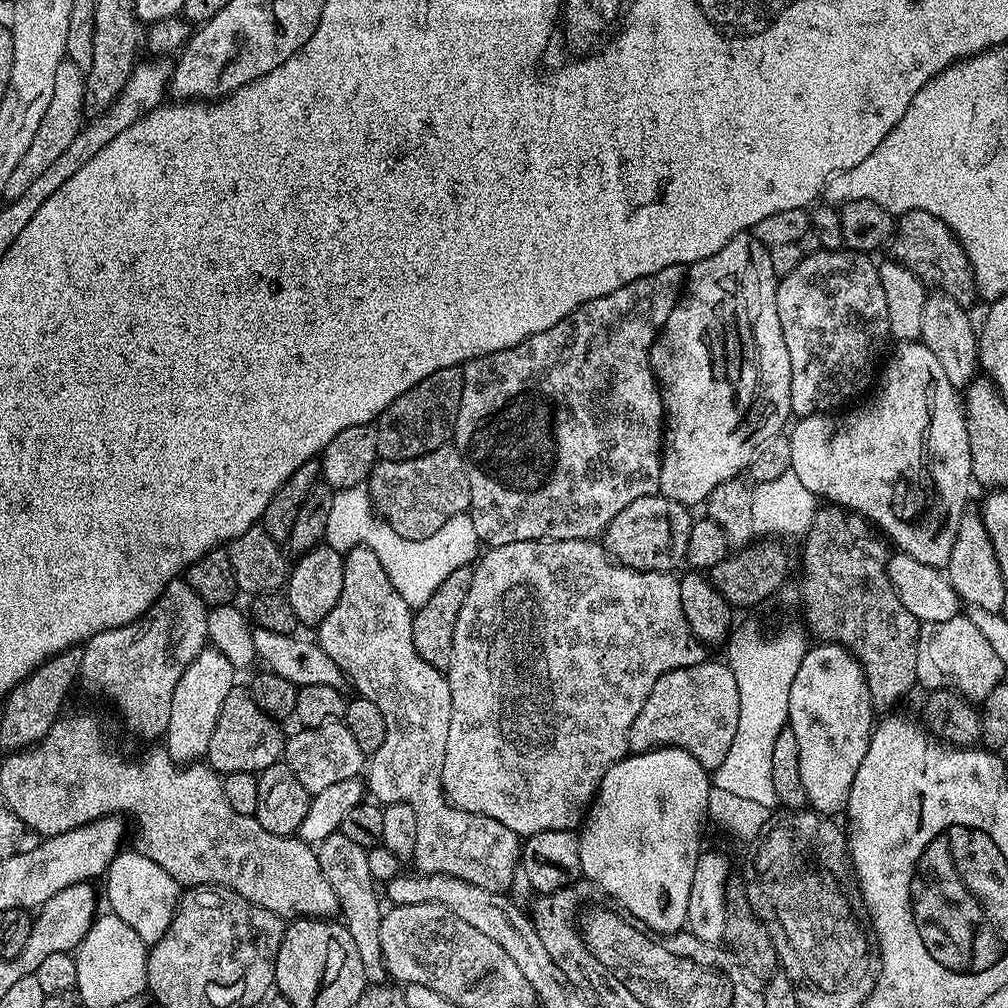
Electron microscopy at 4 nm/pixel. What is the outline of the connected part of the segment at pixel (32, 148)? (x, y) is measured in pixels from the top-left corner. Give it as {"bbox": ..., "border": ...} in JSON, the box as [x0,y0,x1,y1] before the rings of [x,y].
{"bbox":[3,58,86,202],"border":[[[67,58],[58,66],[54,74],[54,98],[50,98],[50,107],[46,110],[46,115],[42,117],[42,126],[38,126],[38,131],[34,134],[34,142],[30,142],[26,154],[19,160],[18,167],[10,177],[10,182],[6,182],[6,192],[3,196],[5,201],[11,202],[22,194],[26,194],[26,190],[30,190],[30,185],[62,155],[66,146],[70,146],[70,142],[74,142],[74,138],[80,133],[86,120],[84,114],[85,75],[83,70],[74,66],[74,62],[70,62]]]}

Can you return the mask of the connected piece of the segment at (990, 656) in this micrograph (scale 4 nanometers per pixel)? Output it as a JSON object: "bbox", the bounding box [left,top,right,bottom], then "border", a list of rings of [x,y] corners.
{"bbox":[916,614,1005,702],"border":[[[958,614],[946,622],[921,623],[916,659],[916,679],[921,689],[950,688],[962,693],[970,701],[983,702],[986,694],[1001,684],[1005,676],[1002,658],[994,654],[990,642],[986,642],[967,615]]]}

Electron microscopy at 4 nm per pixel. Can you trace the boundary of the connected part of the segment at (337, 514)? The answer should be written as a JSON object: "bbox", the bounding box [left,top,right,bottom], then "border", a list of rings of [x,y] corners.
{"bbox":[323,486,482,610],"border":[[[364,486],[342,488],[335,493],[323,543],[342,554],[359,546],[374,550],[374,554],[378,554],[378,562],[382,562],[382,570],[386,570],[390,582],[394,582],[394,590],[402,594],[413,610],[422,607],[426,598],[430,598],[430,594],[434,594],[434,590],[438,590],[438,586],[442,586],[442,582],[446,582],[447,576],[454,574],[454,570],[472,564],[482,552],[478,530],[474,530],[471,515],[461,514],[450,518],[446,526],[421,540],[407,540],[377,513],[372,495]]]}

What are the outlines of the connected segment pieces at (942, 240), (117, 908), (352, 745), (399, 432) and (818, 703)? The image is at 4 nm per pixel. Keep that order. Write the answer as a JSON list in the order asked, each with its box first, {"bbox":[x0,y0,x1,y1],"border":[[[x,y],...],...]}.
[{"bbox":[890,211,976,306],"border":[[[908,211],[901,215],[895,227],[895,234],[890,244],[891,248],[891,257],[910,269],[927,287],[944,292],[958,301],[959,304],[965,306],[970,304],[969,301],[972,298],[975,299],[976,283],[973,278],[973,268],[970,266],[965,248],[961,246],[961,242],[957,239],[953,229],[942,222],[940,218],[935,217],[934,214],[929,214],[926,211]]]},{"bbox":[106,850,182,944],"border":[[[122,850],[112,859],[106,873],[107,880],[111,915],[122,918],[122,922],[132,927],[134,934],[138,934],[138,938],[142,938],[145,944],[156,944],[176,917],[182,885],[170,878],[170,874],[166,874],[166,870],[158,866],[158,862],[150,862],[150,858],[135,850]]]},{"bbox":[283,722,366,794],"border":[[[326,722],[326,726],[300,728],[293,736],[291,733],[284,745],[283,759],[310,794],[326,790],[326,786],[334,786],[334,782],[357,779],[366,764],[366,754],[343,722]]]},{"bbox":[375,367,464,460],"border":[[[459,367],[434,370],[430,378],[422,378],[418,386],[398,397],[375,421],[379,459],[409,460],[445,447],[454,436],[463,381],[464,373]]]},{"bbox":[787,642,874,818],"border":[[[816,642],[813,648],[811,645],[802,658],[802,666],[798,666],[794,683],[790,685],[787,723],[787,727],[794,730],[794,738],[798,738],[798,766],[802,770],[802,786],[806,786],[811,811],[832,818],[837,815],[835,812],[843,813],[847,809],[854,774],[858,774],[858,766],[862,766],[862,758],[866,758],[866,750],[870,746],[874,727],[872,715],[874,709],[864,671],[852,653],[841,644]]]}]

